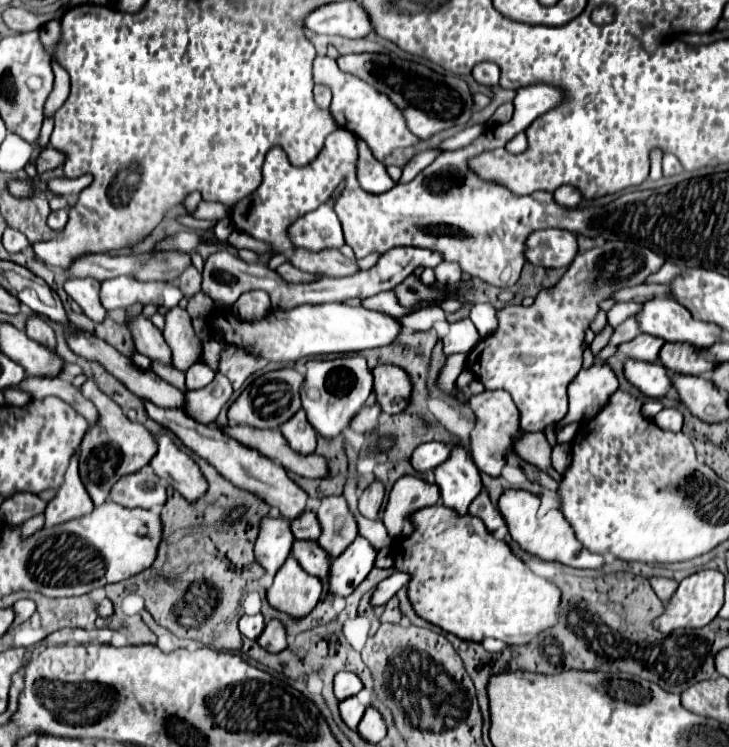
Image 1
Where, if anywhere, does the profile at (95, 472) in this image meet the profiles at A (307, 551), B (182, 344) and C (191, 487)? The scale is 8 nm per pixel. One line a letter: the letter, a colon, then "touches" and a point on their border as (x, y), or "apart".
A: apart
B: apart
C: touches (156, 451)

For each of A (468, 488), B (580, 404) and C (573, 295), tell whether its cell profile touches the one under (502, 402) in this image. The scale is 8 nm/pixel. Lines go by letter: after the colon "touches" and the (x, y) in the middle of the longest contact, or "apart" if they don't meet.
A: touches (473, 460)
B: apart
C: touches (512, 402)

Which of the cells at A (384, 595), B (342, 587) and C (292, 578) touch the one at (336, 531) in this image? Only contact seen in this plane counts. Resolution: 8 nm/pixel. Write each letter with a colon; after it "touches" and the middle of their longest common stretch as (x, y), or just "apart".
A: apart
B: touches (344, 549)
C: apart

